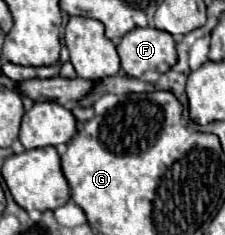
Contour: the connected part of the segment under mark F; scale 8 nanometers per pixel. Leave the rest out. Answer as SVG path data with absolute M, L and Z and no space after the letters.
M155 27L133 29L117 45L121 69L129 77L141 77L147 71L165 73L177 63L175 41L167 31Z

